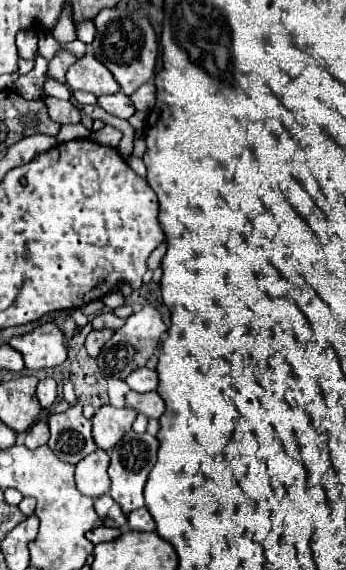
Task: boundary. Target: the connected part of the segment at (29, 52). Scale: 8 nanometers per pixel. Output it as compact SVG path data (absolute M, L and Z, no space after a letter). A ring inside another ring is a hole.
M20 31L16 35L16 47L20 59L34 61L38 57L38 37L34 31Z

